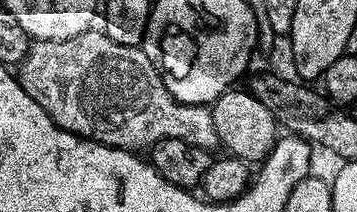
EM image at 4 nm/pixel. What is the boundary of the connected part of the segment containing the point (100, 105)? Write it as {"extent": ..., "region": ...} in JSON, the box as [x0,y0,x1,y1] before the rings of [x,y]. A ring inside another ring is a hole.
{"extent":[17,29,220,152],"region":[[[90,29],[69,40],[34,40],[27,50],[27,56],[17,64],[17,78],[21,89],[25,89],[25,93],[29,93],[29,97],[33,97],[33,101],[37,101],[37,105],[49,113],[58,127],[80,135],[82,139],[133,152],[143,149],[139,147],[150,149],[163,139],[185,141],[210,152],[220,146],[210,106],[178,103],[169,89],[165,89],[159,70],[149,61],[144,51],[137,47],[117,45],[117,41],[110,39],[102,30]]]}

